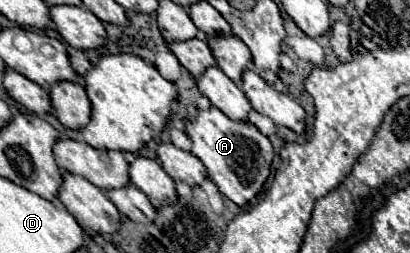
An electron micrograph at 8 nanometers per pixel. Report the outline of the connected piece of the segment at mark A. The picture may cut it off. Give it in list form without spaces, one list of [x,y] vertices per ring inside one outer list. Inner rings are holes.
[[[215,107],[207,111],[197,109],[195,119],[185,119],[185,133],[193,143],[191,153],[201,159],[209,179],[227,199],[231,199],[239,207],[245,207],[253,197],[261,193],[271,173],[271,161],[275,151],[271,141],[253,123],[231,121]]]

